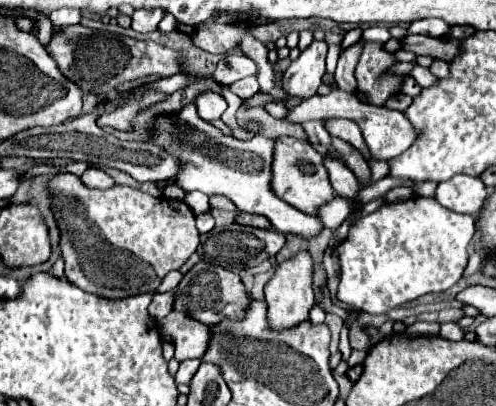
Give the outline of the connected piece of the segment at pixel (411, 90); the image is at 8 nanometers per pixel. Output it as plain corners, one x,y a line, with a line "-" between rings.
403,75
403,81
401,81
401,89
399,89
399,93
409,95
409,97
415,97
415,95
419,95
419,91
421,91
421,87
417,85
417,81
415,81
411,75

